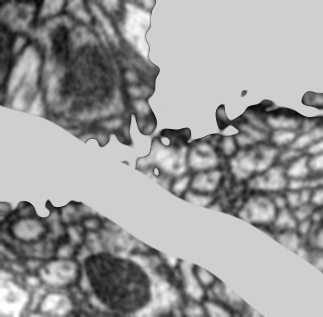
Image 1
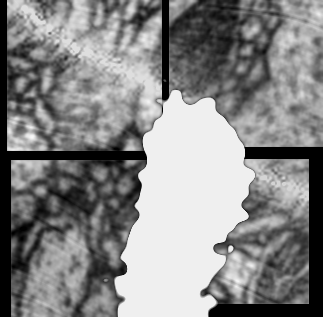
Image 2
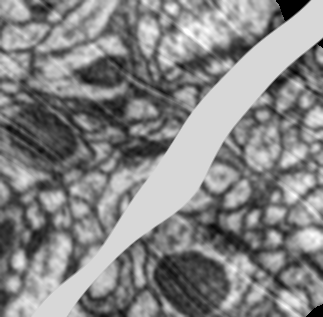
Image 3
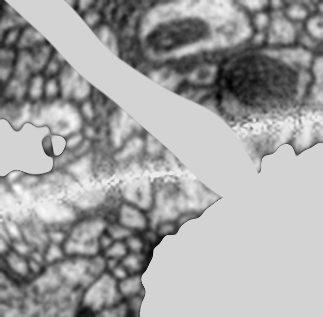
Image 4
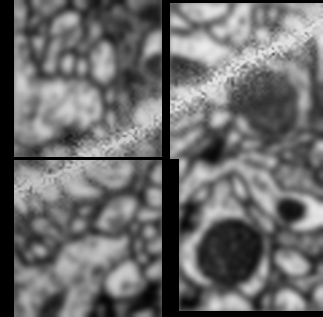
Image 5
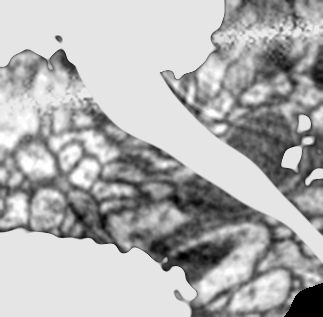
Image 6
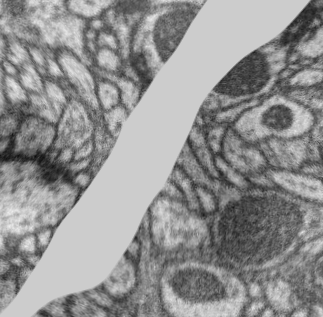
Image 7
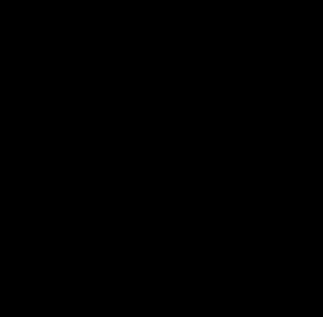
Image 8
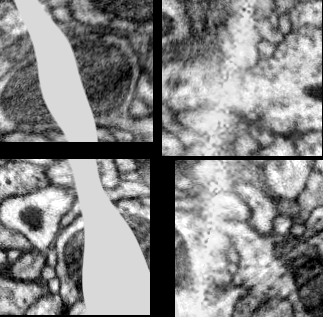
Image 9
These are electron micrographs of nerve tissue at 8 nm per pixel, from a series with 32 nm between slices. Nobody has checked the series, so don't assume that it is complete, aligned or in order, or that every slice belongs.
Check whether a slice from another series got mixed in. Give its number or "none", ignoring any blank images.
2

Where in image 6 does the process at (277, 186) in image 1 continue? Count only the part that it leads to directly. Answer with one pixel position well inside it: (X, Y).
(15, 216)

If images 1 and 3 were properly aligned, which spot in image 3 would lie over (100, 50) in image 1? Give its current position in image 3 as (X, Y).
(37, 111)

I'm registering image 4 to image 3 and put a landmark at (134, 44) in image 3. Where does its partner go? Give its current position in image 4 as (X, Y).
(121, 42)

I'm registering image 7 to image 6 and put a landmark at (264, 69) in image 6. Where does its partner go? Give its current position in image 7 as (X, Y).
(310, 167)

